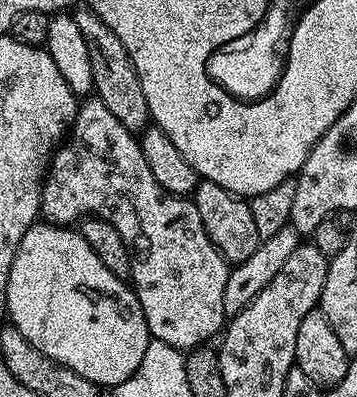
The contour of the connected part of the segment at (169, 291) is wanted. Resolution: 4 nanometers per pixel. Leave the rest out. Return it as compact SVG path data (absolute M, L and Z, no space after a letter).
M97 97L79 102L72 134L50 160L42 185L40 215L45 222L55 225L74 225L83 217L97 216L116 227L125 243L132 245L138 300L153 338L179 349L193 349L209 344L210 338L225 328L228 316L224 313L224 285L228 285L230 276L226 258L212 245L208 233L204 233L204 221L200 221L193 201L160 189L152 169L148 169L148 161L144 161L141 142L116 121L116 116Z

